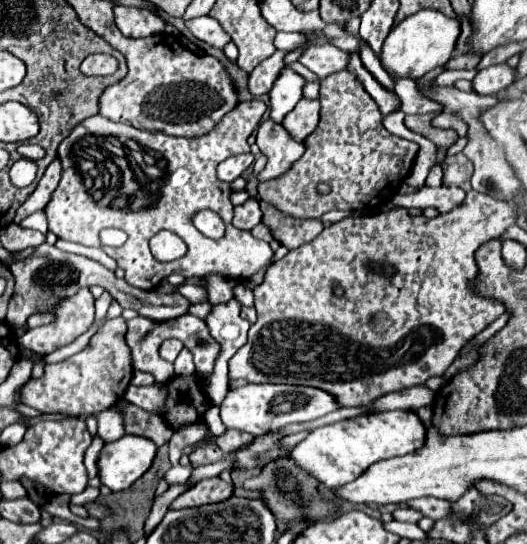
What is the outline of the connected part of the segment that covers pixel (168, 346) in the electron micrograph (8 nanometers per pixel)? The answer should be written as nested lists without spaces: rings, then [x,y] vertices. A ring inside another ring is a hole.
[[[168,339],[168,341],[164,341],[162,343],[162,347],[160,347],[160,355],[166,359],[166,361],[174,361],[176,359],[176,355],[182,351],[182,341],[178,341],[178,339]]]

